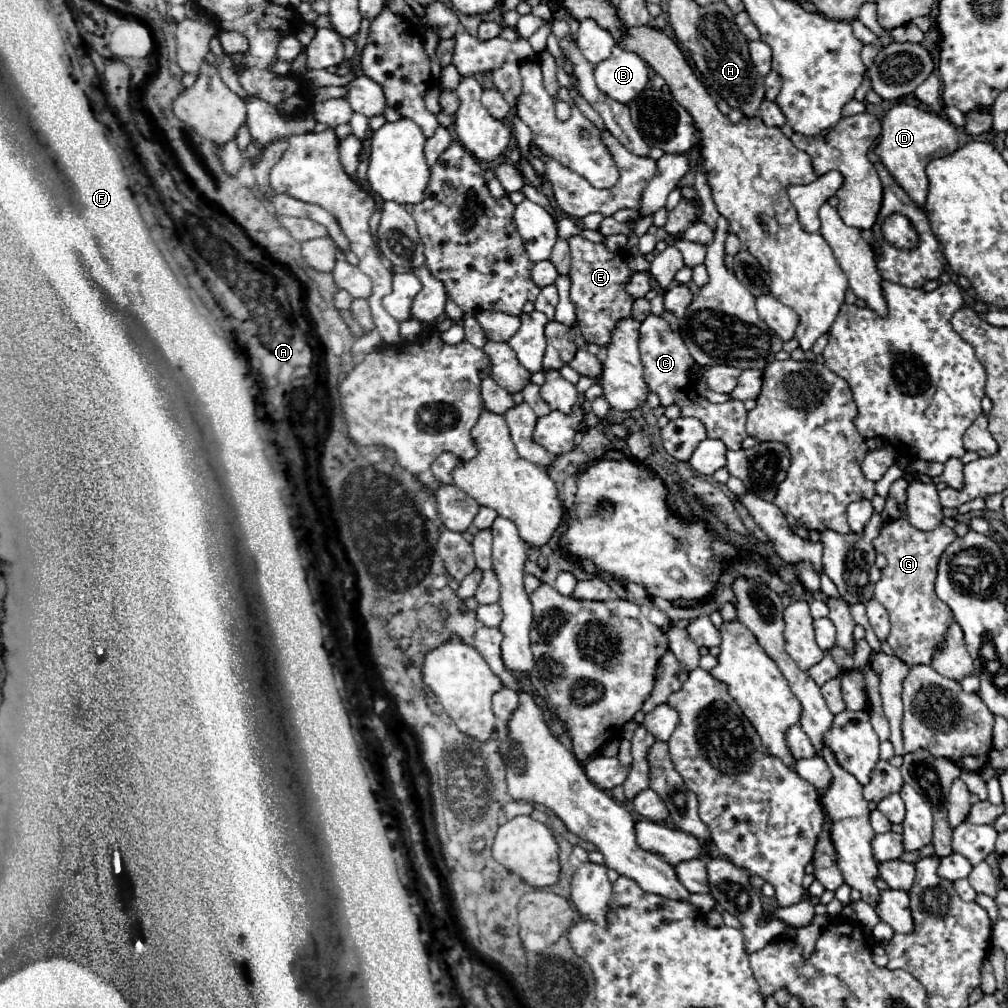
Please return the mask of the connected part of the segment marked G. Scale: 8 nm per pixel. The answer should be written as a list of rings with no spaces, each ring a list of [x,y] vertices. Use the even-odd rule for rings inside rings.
[[[897,518],[883,524],[881,534],[873,540],[875,550],[883,552],[887,558],[887,566],[881,570],[881,580],[875,586],[875,600],[889,612],[891,632],[887,642],[895,656],[899,656],[907,666],[931,664],[933,654],[937,654],[945,642],[949,626],[955,622],[949,606],[935,594],[939,556],[955,538],[955,530],[945,524],[931,532],[921,532],[905,518]]]

